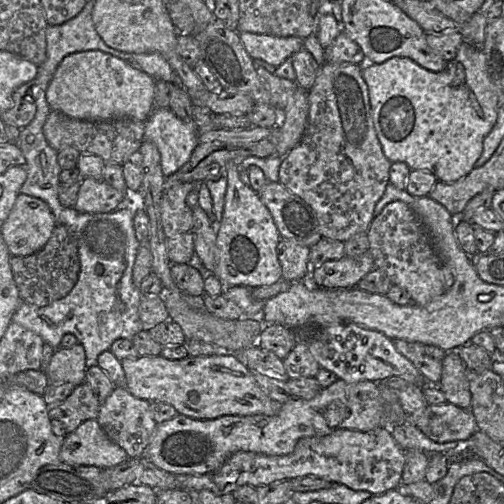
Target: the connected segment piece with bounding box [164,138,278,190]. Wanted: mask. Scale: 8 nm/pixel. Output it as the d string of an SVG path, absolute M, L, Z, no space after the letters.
M266 138L244 145L213 141L198 144L189 160L174 174L166 177L164 190L185 182L205 183L227 177L229 164L239 165L245 158L278 156L274 139Z

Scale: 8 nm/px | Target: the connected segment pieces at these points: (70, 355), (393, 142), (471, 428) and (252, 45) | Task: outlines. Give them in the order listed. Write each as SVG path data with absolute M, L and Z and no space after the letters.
M83 345L58 348L53 353L46 375L50 383L71 383L78 386L85 382L86 354Z
M463 42L457 51L456 57L449 61L446 68L440 72L427 70L408 57L395 56L383 63L366 63L362 66L362 77L368 86L370 108L372 120L377 137L382 146L382 150L386 158L391 162L404 162L411 170L429 171L434 174L438 181L445 183L453 183L465 177L475 167L476 161L480 158L483 151L483 140L485 136L492 130L498 118L498 97L494 86L490 82L486 70L485 55L481 51L466 42Z
M447 401L427 405L423 410L408 415L404 423L412 423L428 438L438 443L468 441L478 431L470 410Z
M248 32L239 33L239 39L253 60L262 60L274 67L280 66L288 57L303 49L300 37L277 37Z

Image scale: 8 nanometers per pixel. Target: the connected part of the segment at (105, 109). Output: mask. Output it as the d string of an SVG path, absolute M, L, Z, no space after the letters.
M99 50L75 52L63 58L46 90L46 100L51 110L71 118L103 122L130 119L145 122L152 112L155 79L122 59Z

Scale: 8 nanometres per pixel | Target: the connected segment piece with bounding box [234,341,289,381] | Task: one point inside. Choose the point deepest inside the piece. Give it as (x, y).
(265, 362)

